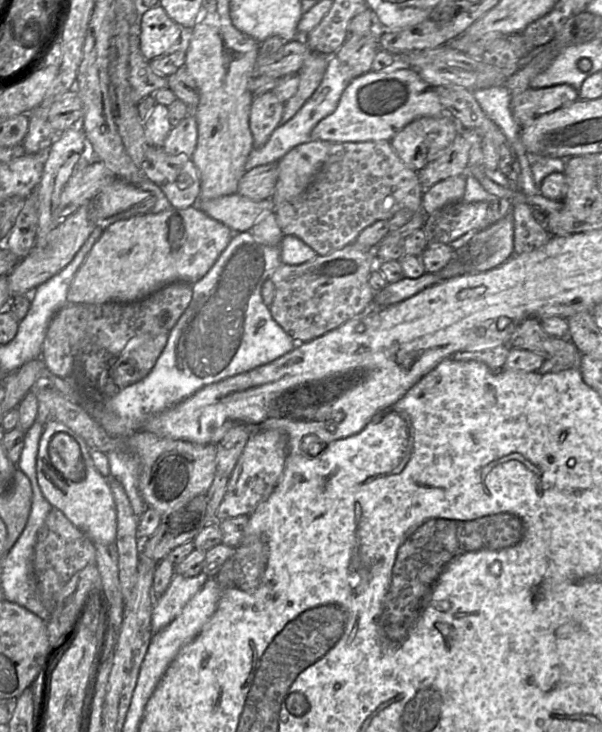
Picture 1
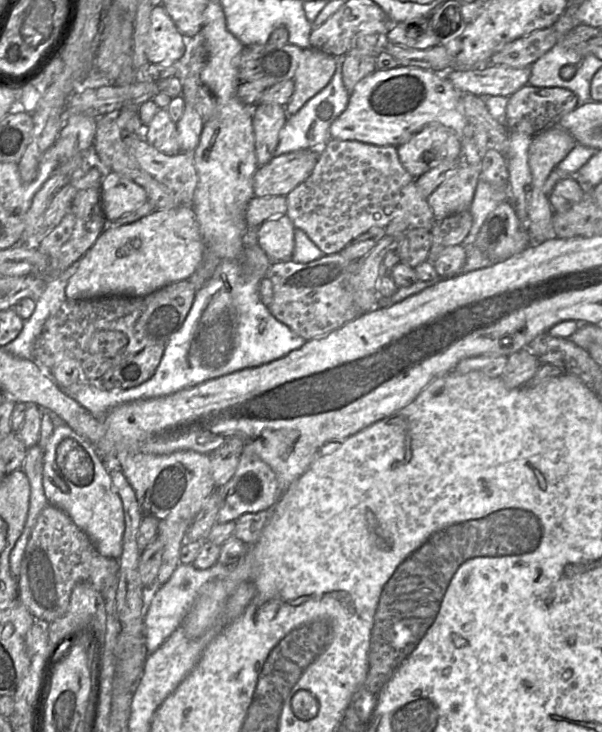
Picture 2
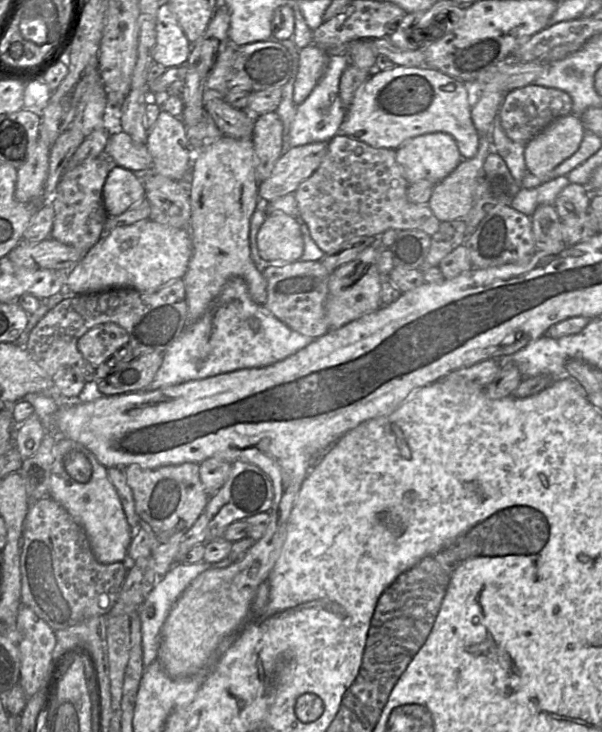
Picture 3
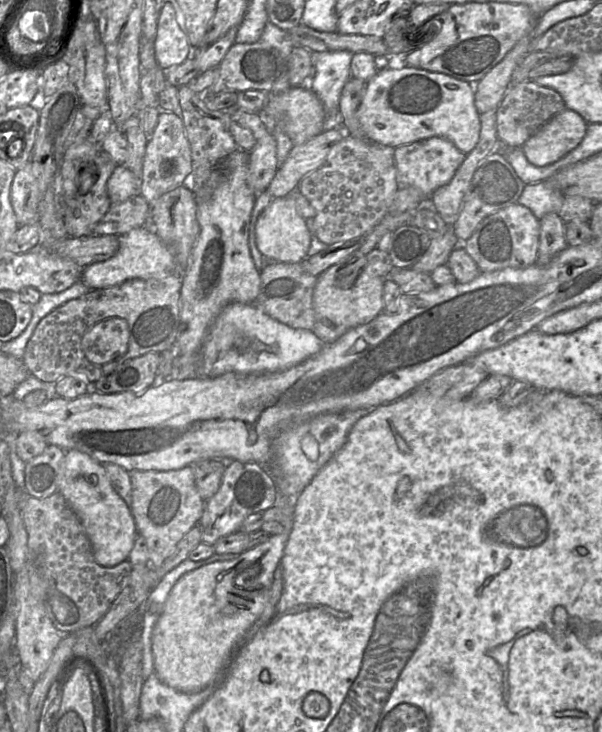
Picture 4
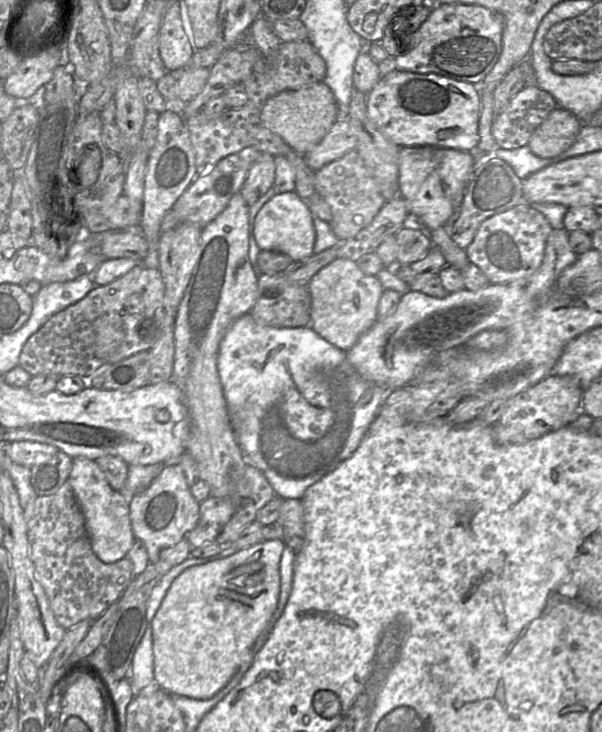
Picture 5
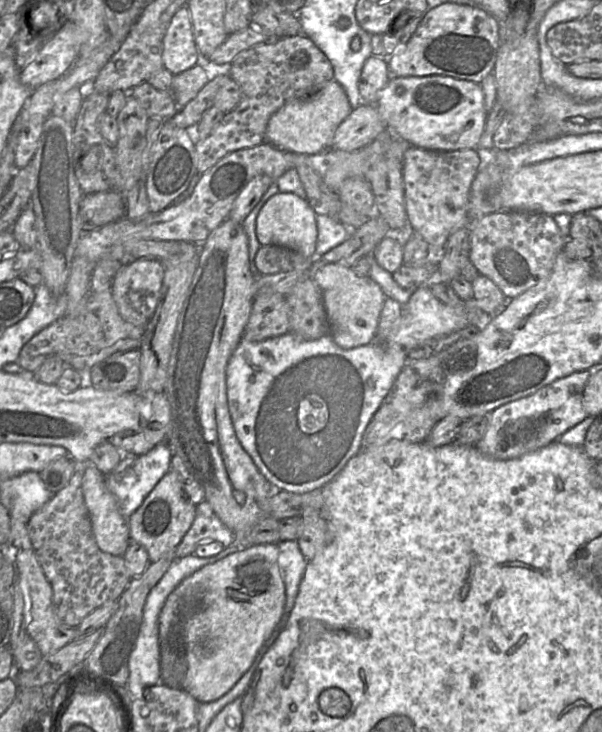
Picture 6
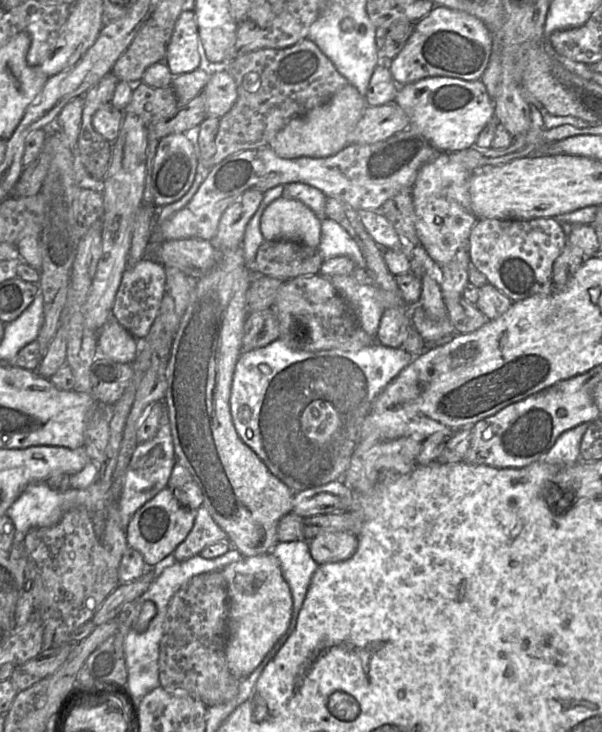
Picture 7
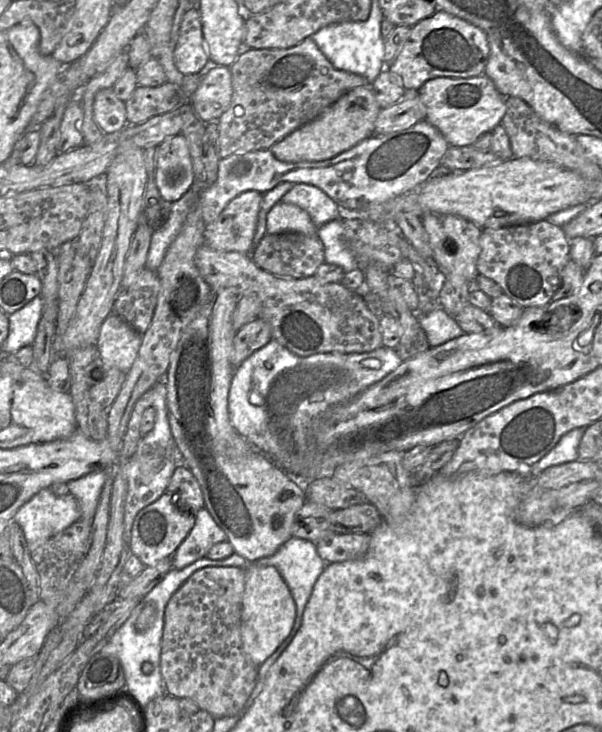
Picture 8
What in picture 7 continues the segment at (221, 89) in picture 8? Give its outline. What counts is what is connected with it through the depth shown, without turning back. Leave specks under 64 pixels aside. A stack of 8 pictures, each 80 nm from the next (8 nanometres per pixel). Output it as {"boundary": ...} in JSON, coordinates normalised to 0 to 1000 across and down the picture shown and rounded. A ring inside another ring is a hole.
{"boundary":[[[375,93],[364,94],[349,104],[336,127],[342,158],[362,161],[382,152],[395,134],[390,109]]]}

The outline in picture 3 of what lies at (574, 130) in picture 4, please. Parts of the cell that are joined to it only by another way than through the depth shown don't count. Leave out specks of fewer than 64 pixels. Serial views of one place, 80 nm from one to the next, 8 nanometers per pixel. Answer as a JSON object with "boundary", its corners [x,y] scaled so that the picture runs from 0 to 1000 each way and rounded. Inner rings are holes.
{"boundary":[[[949,154],[919,165],[872,197],[870,217],[875,234],[892,243],[909,242],[912,235],[960,205],[972,180],[962,157]]]}

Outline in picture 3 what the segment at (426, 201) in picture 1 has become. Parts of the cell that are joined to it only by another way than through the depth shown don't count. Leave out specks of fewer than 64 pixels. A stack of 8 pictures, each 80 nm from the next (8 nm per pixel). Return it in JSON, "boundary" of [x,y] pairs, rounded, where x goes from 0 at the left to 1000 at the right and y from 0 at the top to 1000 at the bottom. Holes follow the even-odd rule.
{"boundary":[[[797,186],[791,212],[767,217],[741,243],[721,254],[711,280],[733,303],[771,299],[781,290],[804,219],[816,205],[814,187]]]}

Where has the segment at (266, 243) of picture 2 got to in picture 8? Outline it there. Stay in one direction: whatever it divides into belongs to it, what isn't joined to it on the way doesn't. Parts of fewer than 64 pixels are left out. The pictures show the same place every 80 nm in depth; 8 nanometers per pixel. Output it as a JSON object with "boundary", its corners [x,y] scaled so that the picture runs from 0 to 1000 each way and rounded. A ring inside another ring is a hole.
{"boundary":[[[462,276],[444,292],[442,314],[447,320],[473,317],[527,320],[528,310],[513,292],[493,280]]]}

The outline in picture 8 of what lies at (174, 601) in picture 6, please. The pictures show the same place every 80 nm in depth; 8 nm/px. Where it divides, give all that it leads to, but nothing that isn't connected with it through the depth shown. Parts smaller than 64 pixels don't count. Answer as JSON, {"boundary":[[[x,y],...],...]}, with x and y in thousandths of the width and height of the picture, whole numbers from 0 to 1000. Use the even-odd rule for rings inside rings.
{"boundary":[[[412,769],[407,775],[407,807],[400,839],[400,872],[405,889],[434,908],[482,866],[492,846],[492,824],[482,803],[453,773]]]}

